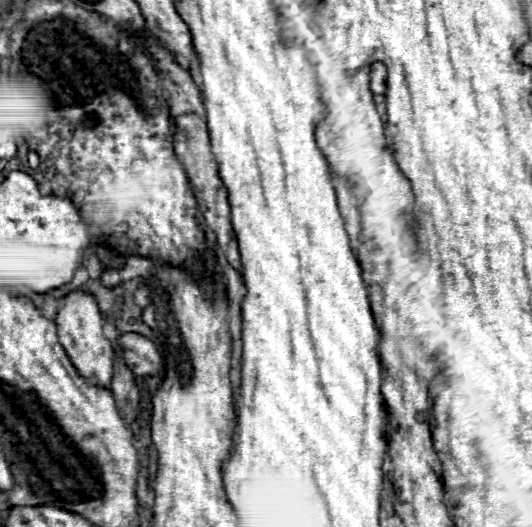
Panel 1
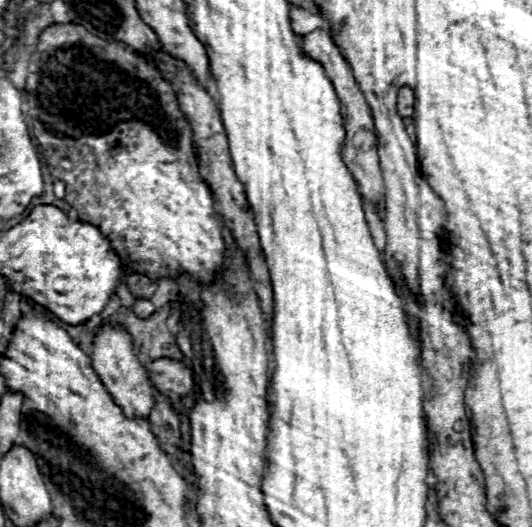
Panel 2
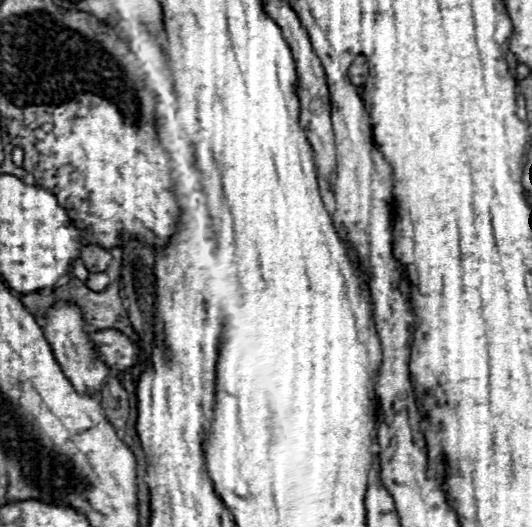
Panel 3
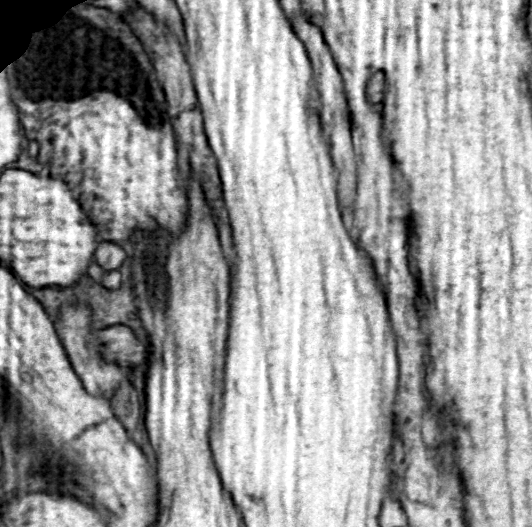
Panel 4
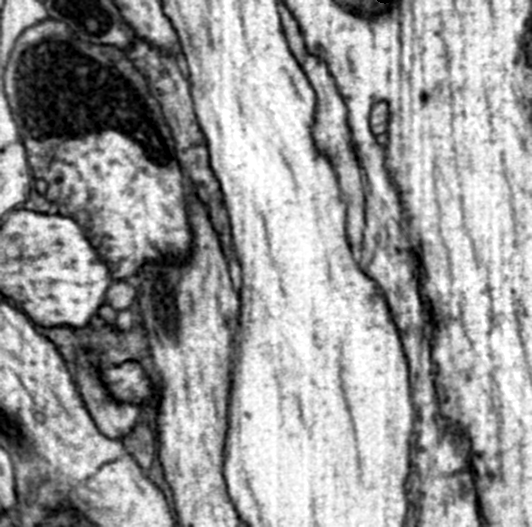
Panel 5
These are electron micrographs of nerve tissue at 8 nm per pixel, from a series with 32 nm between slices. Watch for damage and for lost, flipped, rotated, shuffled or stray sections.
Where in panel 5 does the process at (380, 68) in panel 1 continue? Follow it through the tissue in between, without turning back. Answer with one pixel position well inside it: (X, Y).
(378, 120)

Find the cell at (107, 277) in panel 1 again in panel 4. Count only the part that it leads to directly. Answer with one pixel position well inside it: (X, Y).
(112, 281)

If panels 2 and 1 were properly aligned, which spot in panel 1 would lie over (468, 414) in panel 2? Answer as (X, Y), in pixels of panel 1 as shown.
(430, 405)

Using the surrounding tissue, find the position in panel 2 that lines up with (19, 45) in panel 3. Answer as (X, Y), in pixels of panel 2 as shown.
(58, 76)

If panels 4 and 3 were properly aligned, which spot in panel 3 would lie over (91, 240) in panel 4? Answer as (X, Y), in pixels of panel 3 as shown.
(78, 244)

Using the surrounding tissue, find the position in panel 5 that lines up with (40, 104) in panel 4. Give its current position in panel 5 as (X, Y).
(46, 144)

